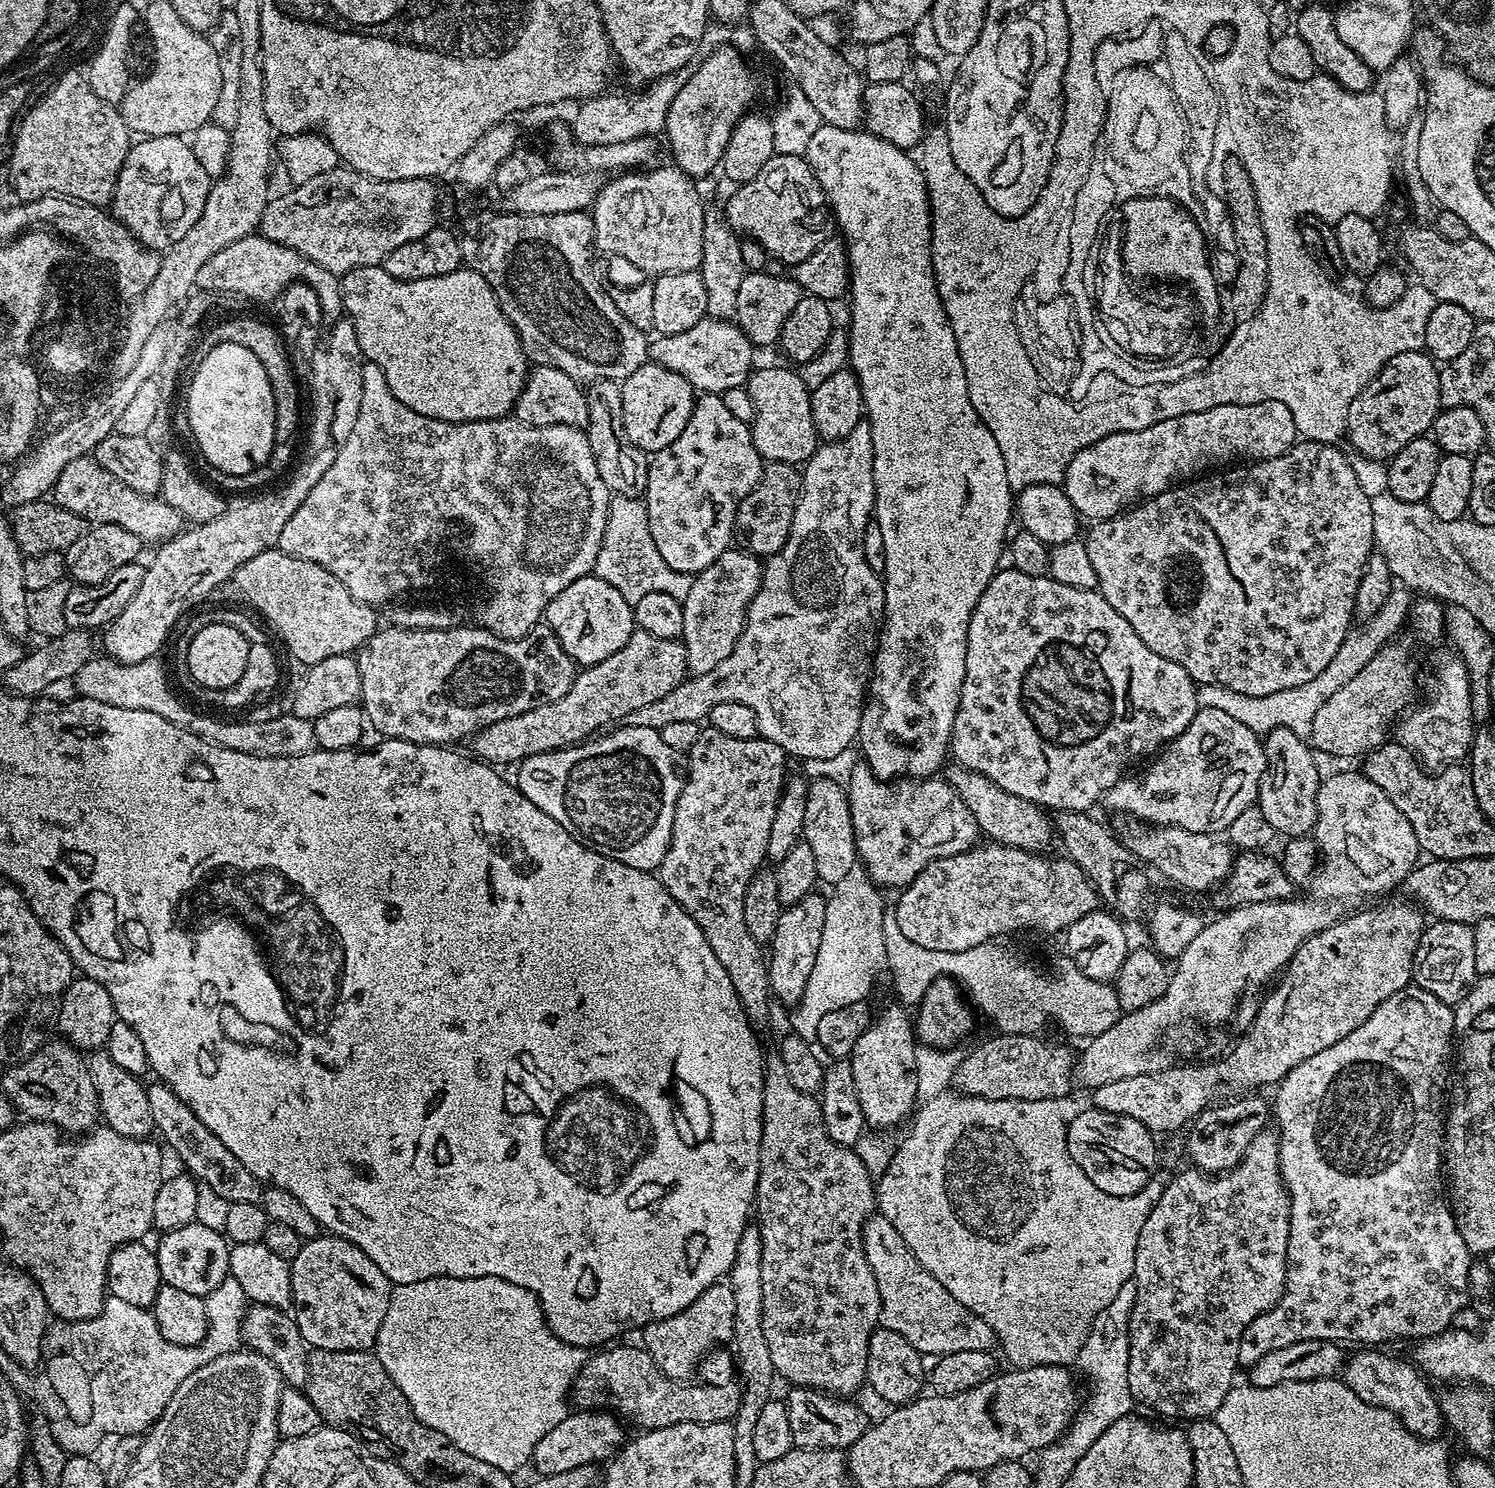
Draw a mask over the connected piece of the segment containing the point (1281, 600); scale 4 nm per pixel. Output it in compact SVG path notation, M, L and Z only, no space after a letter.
M1301 439L1290 450L1278 454L1278 458L1257 460L1247 466L1232 466L1227 470L1201 475L1178 484L1175 488L1167 488L1162 494L1151 496L1121 512L1119 516L1095 521L1089 527L1092 529L1088 536L1083 537L1083 542L1086 554L1090 554L1090 562L1094 565L1094 574L1098 574L1096 587L1100 595L1106 598L1106 602L1110 602L1110 606L1114 606L1114 610L1118 610L1118 614L1122 614L1122 618L1126 618L1126 622L1130 622L1130 626L1134 626L1134 634L1138 634L1138 638L1142 638L1142 642L1146 642L1146 646L1150 646L1154 654L1170 662L1178 662L1178 666L1182 666L1197 685L1221 684L1247 696L1265 696L1278 690L1294 690L1294 686L1306 686L1310 678L1318 678L1318 674L1322 674L1322 670L1330 666L1337 648L1340 647L1341 637L1336 636L1336 632L1347 633L1350 628L1348 623L1354 620L1354 576L1348 573L1352 568L1351 562L1337 562L1336 568L1340 573L1336 580L1340 584L1324 585L1328 580L1328 540L1323 532L1324 515L1328 508L1324 505L1324 496L1331 494L1332 487L1340 492L1349 492L1355 497L1361 495L1353 461L1347 460L1338 449L1336 444Z

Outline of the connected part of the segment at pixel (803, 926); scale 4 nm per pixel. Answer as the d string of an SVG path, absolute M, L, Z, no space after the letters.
M813 890L798 902L787 905L780 913L778 926L774 929L770 941L770 951L766 959L772 994L777 1001L781 1000L782 1003L788 1004L787 1006L796 1005L802 998L802 994L806 992L806 982L810 982L810 970L814 970L814 958L818 958L818 945L822 943L822 926L826 926L826 906L828 905L827 899L823 895L820 897L818 893L819 891Z

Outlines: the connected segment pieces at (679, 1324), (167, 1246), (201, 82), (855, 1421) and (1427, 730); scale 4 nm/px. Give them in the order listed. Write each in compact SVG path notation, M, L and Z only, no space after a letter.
M726 1282L711 1284L686 1310L670 1318L662 1318L653 1324L646 1324L642 1329L644 1351L654 1358L657 1366L672 1380L687 1381L696 1368L696 1363L707 1354L708 1348L715 1344L729 1343L734 1330L734 1290Z
M190 1223L173 1232L163 1233L159 1237L160 1245L155 1245L154 1251L158 1258L158 1270L160 1279L165 1284L175 1286L177 1290L186 1290L186 1294L207 1297L230 1275L228 1263L230 1262L230 1244L223 1232L210 1230L210 1226L202 1226L198 1223Z
M219 51L208 52L208 56L150 56L152 73L137 84L135 81L118 105L129 133L140 138L188 138L198 126L209 123L218 94L222 94L221 59Z
M815 1388L787 1389L788 1396L784 1400L786 1415L790 1418L790 1438L798 1448L834 1448L847 1450L870 1427L870 1420L864 1417L864 1412L848 1398L830 1396L817 1392Z
M1459 655L1444 656L1436 664L1436 689L1424 705L1413 707L1395 725L1395 739L1406 746L1428 770L1439 770L1463 761L1472 751L1472 691L1474 685L1468 675L1468 665Z

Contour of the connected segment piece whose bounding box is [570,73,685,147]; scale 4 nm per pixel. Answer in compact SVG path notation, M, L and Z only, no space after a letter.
M672 73L662 76L653 81L644 91L632 100L615 100L609 94L592 96L586 101L579 103L579 108L570 122L573 139L582 146L615 144L626 142L638 137L659 135L665 126L668 117L670 104L674 100L674 95L684 84L683 75Z

